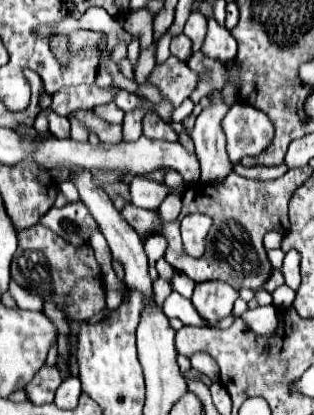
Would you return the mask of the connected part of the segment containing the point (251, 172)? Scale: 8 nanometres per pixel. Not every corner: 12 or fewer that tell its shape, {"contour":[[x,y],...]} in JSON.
{"contour":[[287,165],[243,167],[235,173],[245,179],[273,181],[287,173]]}

